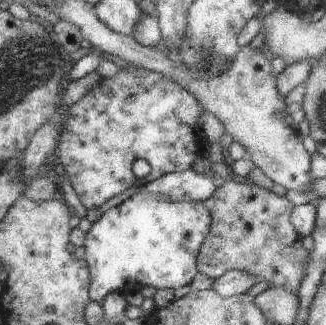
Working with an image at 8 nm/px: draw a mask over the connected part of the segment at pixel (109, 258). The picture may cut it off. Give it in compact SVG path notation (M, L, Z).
M139 192L117 207L108 211L101 223L101 234L88 232L86 242L86 255L89 266L92 269L92 283L89 286L89 294L92 300L102 303L107 294L120 292L124 295L141 291L144 286L153 288L183 288L191 284L191 280L197 274L197 254L209 234L211 228L211 214L207 210L205 202L173 202L163 200L159 196L153 196L149 192Z

